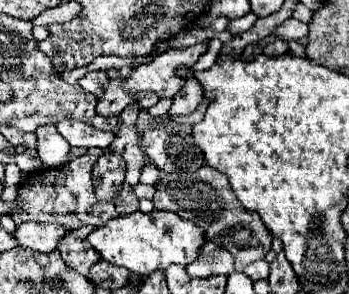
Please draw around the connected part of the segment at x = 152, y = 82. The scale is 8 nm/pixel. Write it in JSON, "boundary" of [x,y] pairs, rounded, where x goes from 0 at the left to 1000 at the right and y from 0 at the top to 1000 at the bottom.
{"boundary":[[[596,139],[562,146],[533,167],[481,167],[458,180],[436,214],[384,228],[378,255],[350,269],[344,289],[378,330],[424,316],[424,310],[447,316],[458,337],[499,330],[527,289],[527,276],[504,255],[504,235],[527,221],[533,228],[556,221],[567,194],[590,180],[590,167],[596,167]]]}

